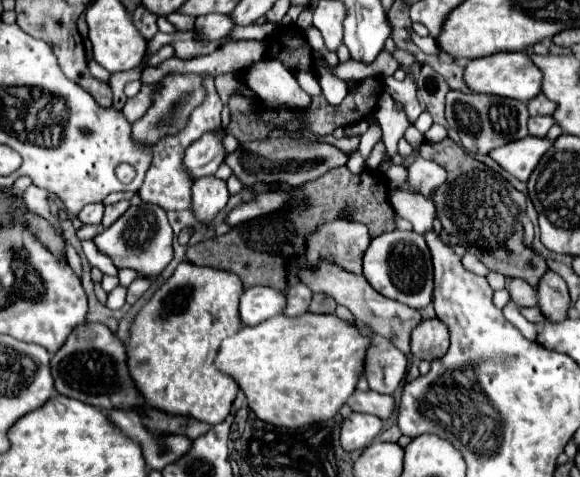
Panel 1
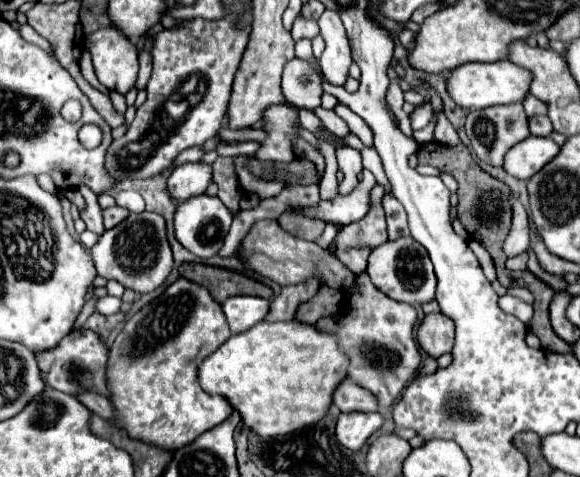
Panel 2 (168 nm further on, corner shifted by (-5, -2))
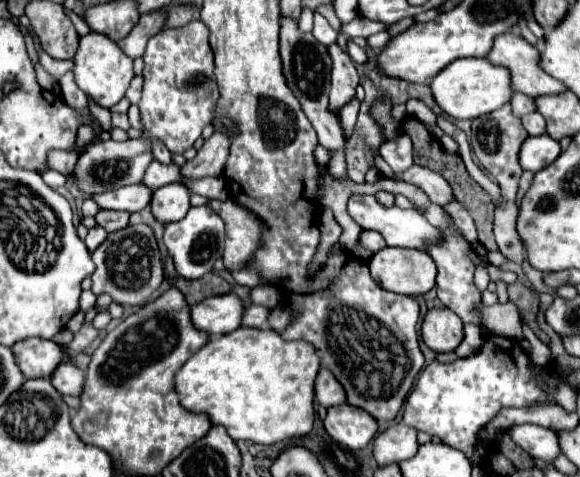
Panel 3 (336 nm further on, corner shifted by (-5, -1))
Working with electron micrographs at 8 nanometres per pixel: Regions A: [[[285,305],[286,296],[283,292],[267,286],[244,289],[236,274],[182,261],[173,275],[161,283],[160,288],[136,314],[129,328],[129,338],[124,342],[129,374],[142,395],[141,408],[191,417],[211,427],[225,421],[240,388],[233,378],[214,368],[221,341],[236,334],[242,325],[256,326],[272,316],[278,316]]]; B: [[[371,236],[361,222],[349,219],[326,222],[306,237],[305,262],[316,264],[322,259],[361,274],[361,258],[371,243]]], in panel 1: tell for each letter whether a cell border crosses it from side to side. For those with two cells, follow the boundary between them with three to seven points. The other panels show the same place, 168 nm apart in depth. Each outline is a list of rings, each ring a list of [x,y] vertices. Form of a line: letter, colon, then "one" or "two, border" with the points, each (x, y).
A: two, border (244, 289), (240, 294), (238, 302), (238, 316), (242, 324)
B: one

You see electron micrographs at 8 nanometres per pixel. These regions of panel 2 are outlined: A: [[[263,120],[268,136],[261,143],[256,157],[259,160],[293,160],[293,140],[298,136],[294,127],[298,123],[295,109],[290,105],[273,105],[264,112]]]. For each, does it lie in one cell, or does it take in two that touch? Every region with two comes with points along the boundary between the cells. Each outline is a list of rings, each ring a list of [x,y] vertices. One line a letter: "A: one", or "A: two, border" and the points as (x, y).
A: one

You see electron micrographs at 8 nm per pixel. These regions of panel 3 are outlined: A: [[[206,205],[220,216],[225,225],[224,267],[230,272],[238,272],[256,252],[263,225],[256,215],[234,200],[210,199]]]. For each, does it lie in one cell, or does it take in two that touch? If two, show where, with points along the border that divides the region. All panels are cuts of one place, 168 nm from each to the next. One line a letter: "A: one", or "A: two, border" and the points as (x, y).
A: one

